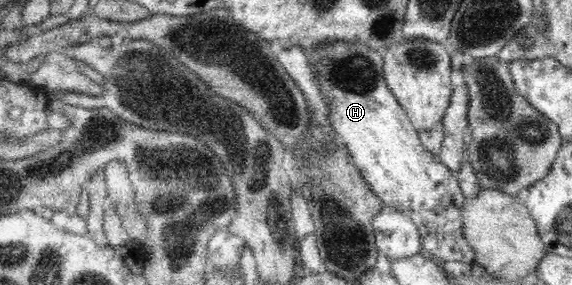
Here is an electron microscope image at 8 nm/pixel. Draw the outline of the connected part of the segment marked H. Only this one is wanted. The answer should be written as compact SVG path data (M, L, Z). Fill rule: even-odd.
M331 41L303 50L324 102L330 102L329 121L348 149L352 163L383 204L407 214L420 232L422 254L457 262L471 262L475 253L462 234L460 217L466 196L453 172L425 151L400 102L384 77L384 56L357 41Z

